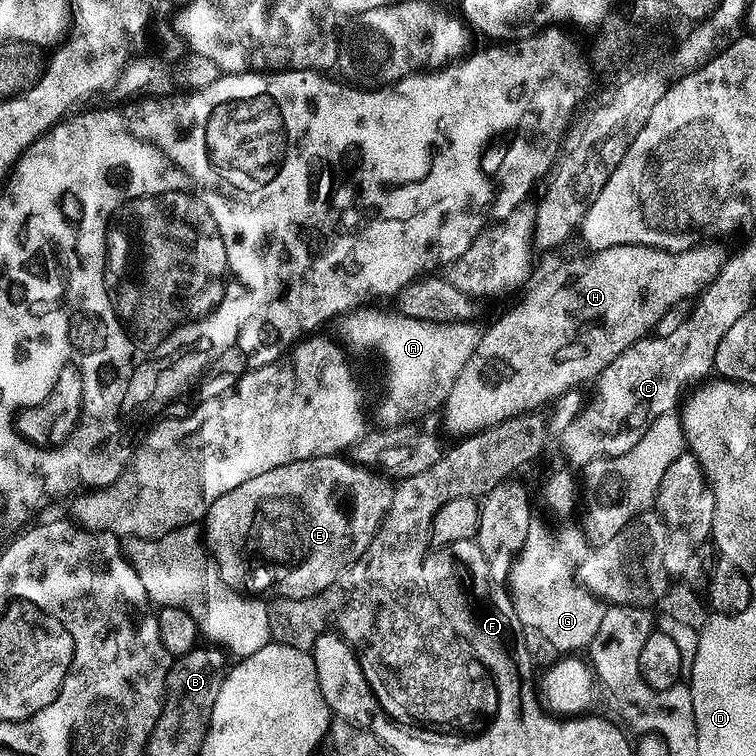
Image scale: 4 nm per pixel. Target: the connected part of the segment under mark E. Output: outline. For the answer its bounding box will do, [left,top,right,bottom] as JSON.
[202,454,394,600]

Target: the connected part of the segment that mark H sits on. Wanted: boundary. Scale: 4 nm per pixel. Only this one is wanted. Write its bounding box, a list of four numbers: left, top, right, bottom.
[443,244,726,438]

